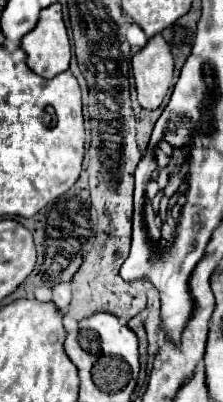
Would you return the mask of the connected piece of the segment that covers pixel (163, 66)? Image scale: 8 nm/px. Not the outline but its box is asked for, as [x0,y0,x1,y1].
[132,35,174,109]

